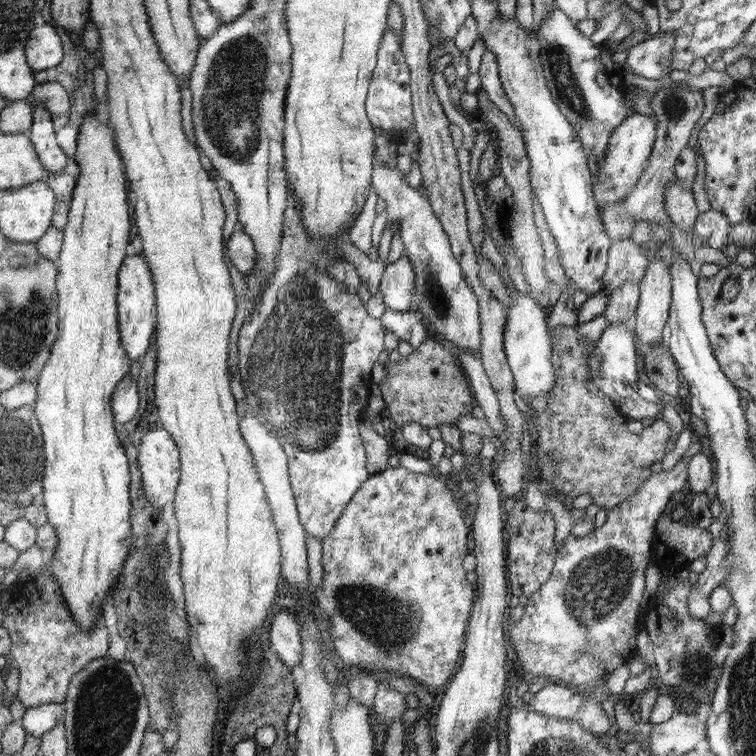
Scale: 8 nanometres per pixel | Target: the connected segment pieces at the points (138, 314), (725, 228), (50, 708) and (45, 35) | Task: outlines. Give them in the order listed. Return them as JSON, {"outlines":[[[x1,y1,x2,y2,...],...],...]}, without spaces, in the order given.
{"outlines":[[[135,254,124,259,123,268,118,274,119,332,123,336,122,345,132,361,141,359,150,348,150,340,154,332,154,318,152,318,154,293,155,281,146,257]],[[719,210,701,212,693,224,695,237,699,244,723,249,729,240,731,222]],[[42,703,36,707,27,707,22,726,28,734,41,737,62,723,65,715,66,706,63,703]],[[40,15,36,19,36,28,29,32,28,37,25,56,35,73,59,67,64,58,64,47,54,24,46,23]]]}

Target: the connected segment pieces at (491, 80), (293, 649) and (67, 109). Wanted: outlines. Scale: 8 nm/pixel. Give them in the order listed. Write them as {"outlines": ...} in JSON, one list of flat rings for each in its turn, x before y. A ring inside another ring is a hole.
{"outlines":[[[488,49,484,52,480,72,478,72,478,74,482,79,481,88,484,90,484,93,487,94,488,99,495,104,498,110,504,112,504,114,510,118,510,122,512,122,520,132,524,132,522,131,522,127,520,127,520,123,518,123,518,119,516,119,513,106,504,93,498,74,496,56]],[[281,609,276,612,266,633,270,650,291,670,300,666,300,657,303,655,303,637,299,628,296,614,288,609]],[[58,82,38,84,35,91,26,99,31,106,44,107,50,112,55,132,62,129,62,125,69,124,71,120,71,98,67,90]]]}

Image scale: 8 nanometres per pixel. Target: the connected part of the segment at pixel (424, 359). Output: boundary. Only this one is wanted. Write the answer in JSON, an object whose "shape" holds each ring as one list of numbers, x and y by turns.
{"shape":[[426,339,420,347,415,348,407,358,401,358,400,361,384,363,383,381,378,384,382,392,381,399,386,404,387,416,393,420,394,428,401,428,403,424,409,422,419,422,427,429,438,427,439,424,455,424,456,419,463,414,473,414,472,392,470,386,456,366,456,358,440,346,436,339]]}

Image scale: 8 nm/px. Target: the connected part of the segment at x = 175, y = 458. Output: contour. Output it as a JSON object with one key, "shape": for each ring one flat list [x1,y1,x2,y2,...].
{"shape":[[163,426,154,427,144,434,138,446,138,466,142,478,146,500,155,508,162,508,173,502,178,490,179,480,182,478,181,453,177,441]]}

